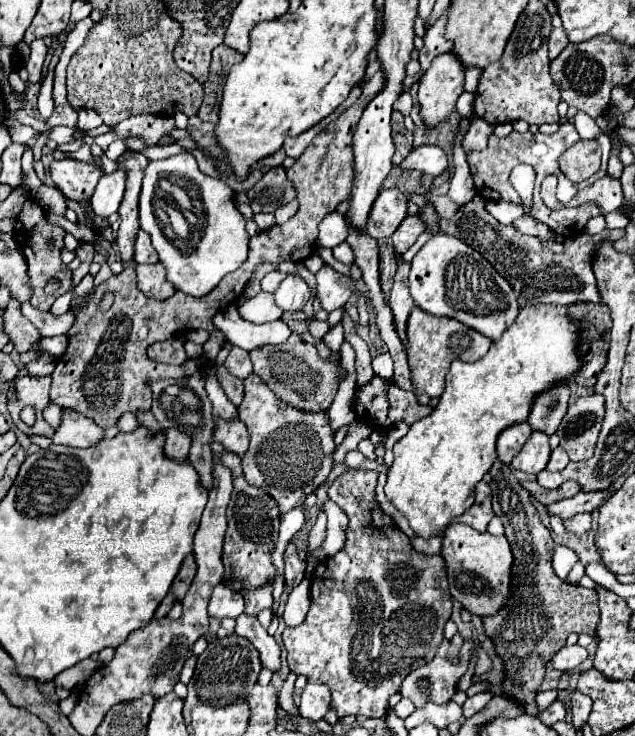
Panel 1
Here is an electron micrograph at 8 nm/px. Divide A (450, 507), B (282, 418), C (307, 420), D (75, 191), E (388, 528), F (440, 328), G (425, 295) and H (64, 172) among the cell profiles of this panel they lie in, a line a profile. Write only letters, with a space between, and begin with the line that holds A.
A
B C
D H
E
F
G

